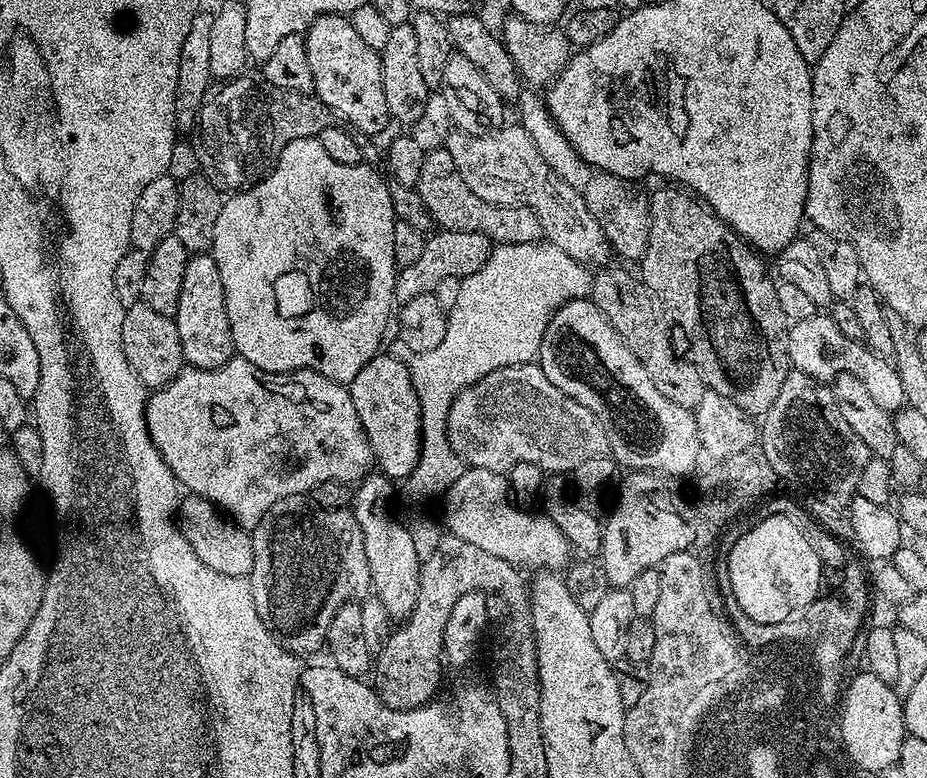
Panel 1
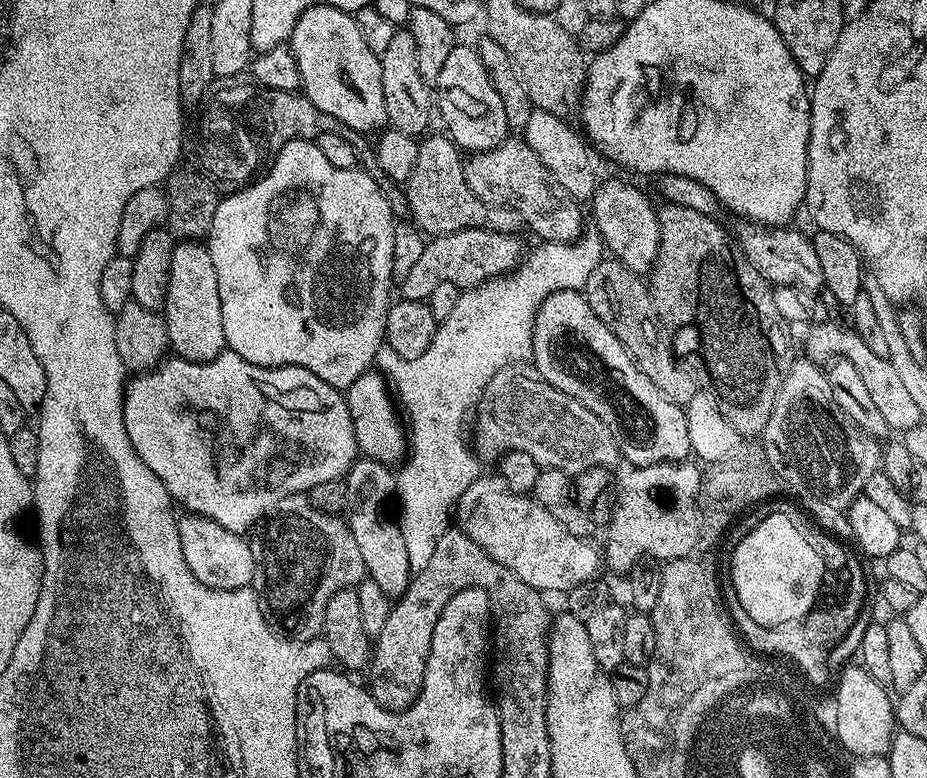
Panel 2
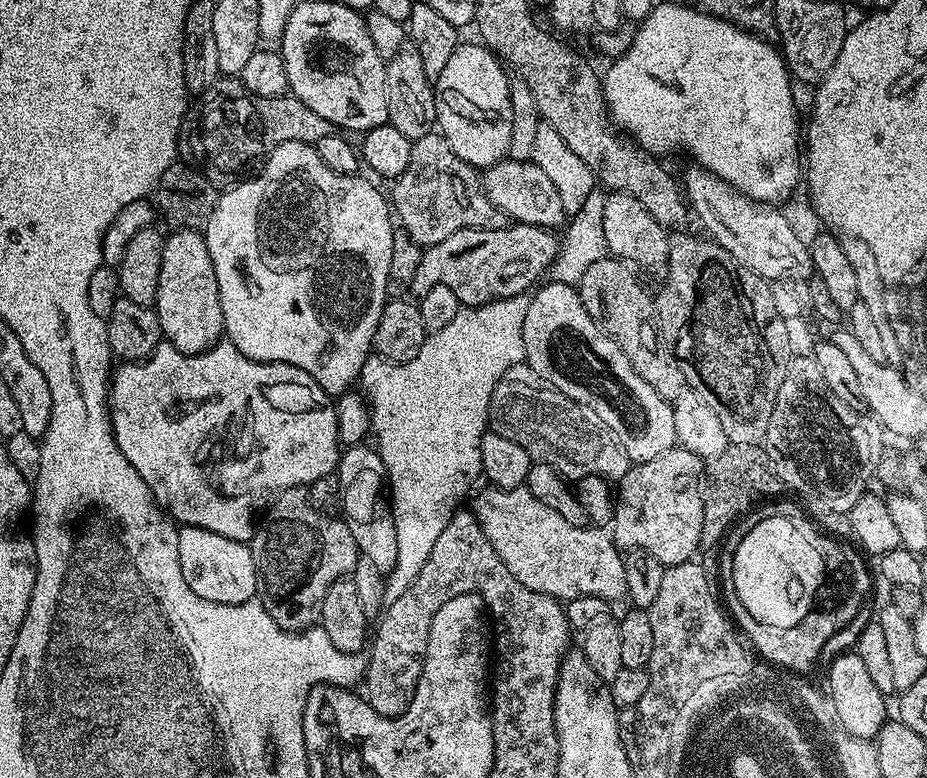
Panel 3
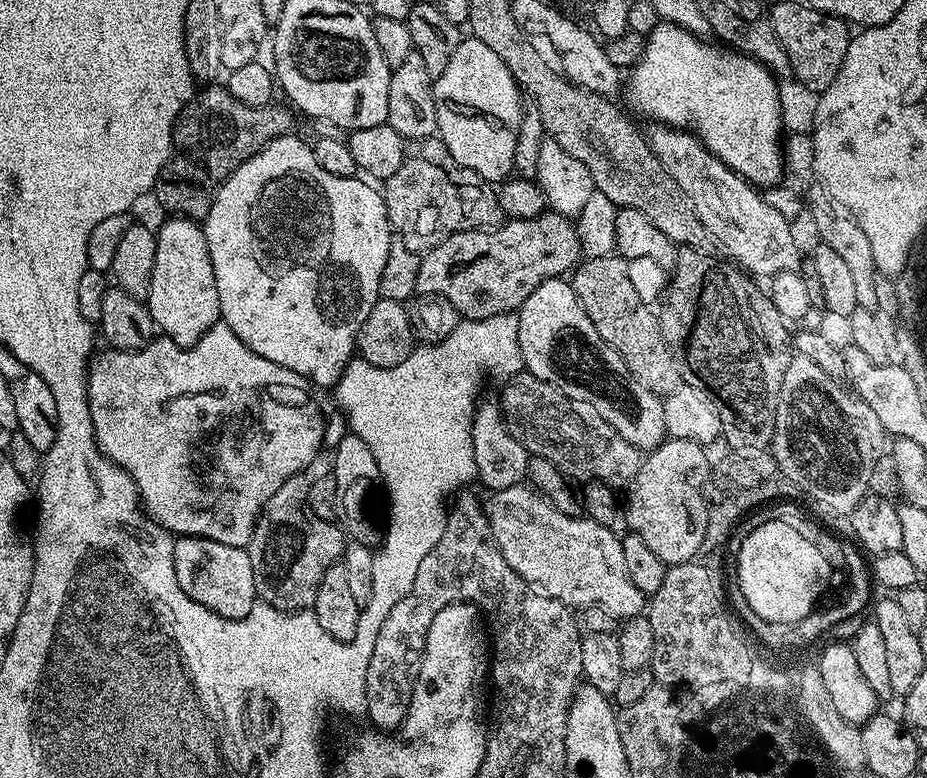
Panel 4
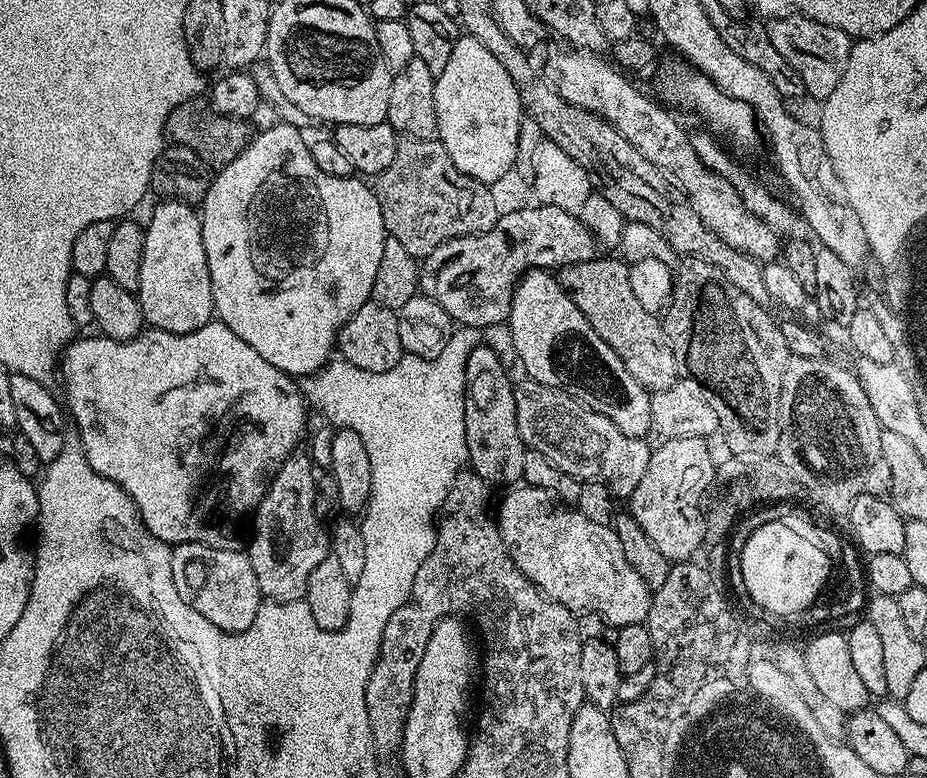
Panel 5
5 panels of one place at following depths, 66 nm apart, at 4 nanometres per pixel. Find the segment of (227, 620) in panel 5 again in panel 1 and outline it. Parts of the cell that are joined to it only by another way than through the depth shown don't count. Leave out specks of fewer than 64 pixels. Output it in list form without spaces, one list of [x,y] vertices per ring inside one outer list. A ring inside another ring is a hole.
[[[191,494],[185,497],[178,504],[178,523],[186,542],[194,546],[194,554],[218,574],[247,577],[254,566],[251,535],[204,497]]]

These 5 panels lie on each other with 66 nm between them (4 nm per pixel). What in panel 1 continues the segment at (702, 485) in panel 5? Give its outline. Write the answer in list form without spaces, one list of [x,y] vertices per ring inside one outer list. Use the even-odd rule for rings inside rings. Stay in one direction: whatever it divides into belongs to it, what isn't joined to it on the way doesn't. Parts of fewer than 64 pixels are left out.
[[[632,470],[627,475],[611,505],[612,513],[610,508],[608,520],[606,516],[603,521],[604,537],[598,557],[612,588],[627,588],[642,570],[657,567],[670,554],[689,551],[696,544],[694,504],[684,497],[681,481],[643,470]]]

